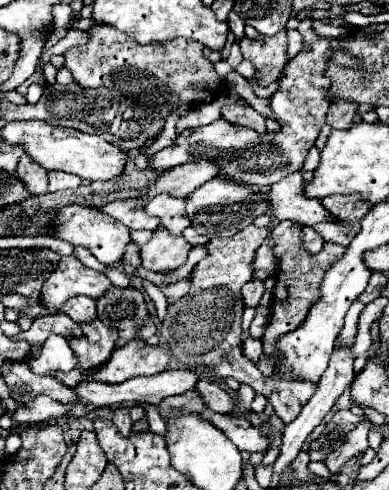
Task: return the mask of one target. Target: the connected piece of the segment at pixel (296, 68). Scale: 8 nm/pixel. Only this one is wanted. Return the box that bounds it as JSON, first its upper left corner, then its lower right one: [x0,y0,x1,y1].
[149,19,339,185]

